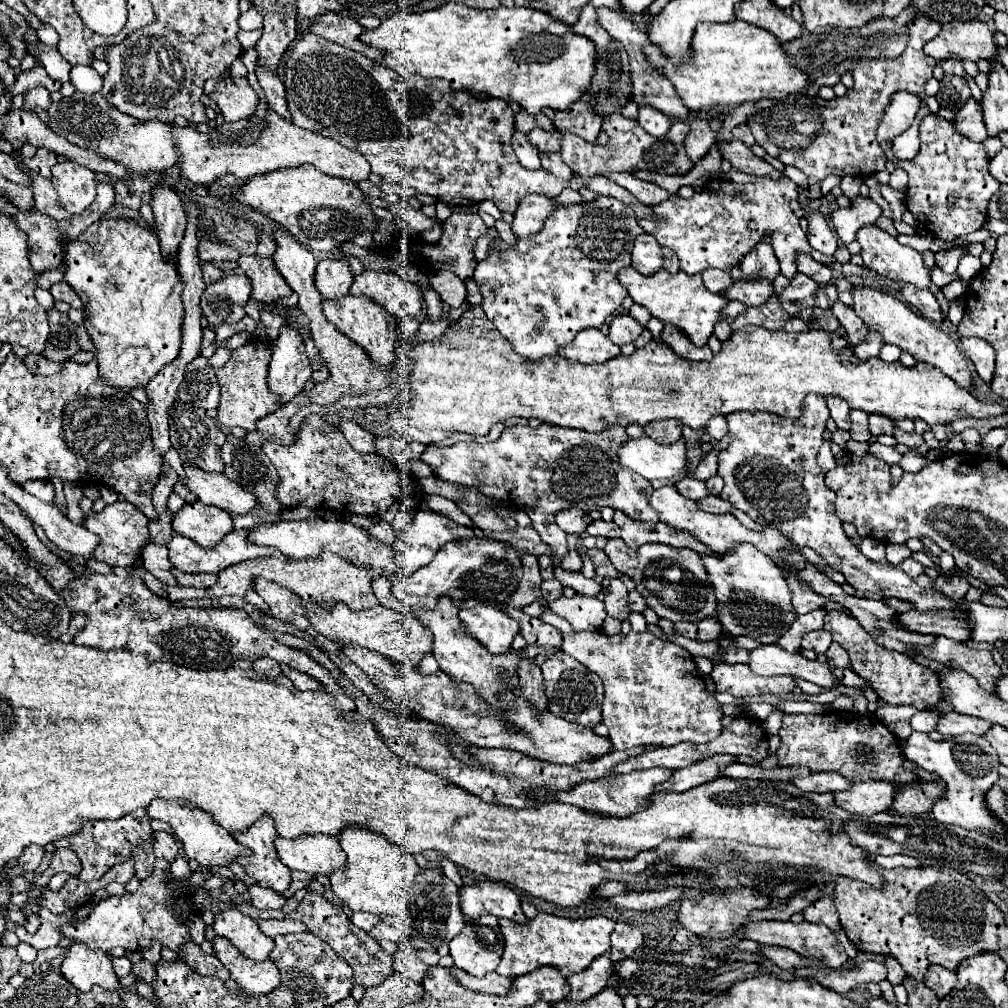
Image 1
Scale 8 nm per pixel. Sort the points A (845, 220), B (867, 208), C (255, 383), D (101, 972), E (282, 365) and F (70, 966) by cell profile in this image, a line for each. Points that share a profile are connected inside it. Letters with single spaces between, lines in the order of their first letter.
A B
C
D F
E

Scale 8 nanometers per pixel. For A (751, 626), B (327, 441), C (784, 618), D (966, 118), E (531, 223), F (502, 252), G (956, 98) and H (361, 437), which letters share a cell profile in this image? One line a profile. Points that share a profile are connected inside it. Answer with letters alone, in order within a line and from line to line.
A C
B
D
E
F
G
H

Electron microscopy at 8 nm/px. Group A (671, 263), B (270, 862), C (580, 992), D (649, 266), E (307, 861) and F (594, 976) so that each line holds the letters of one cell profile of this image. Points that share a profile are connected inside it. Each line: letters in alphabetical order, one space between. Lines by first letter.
A
B
C F
D
E

